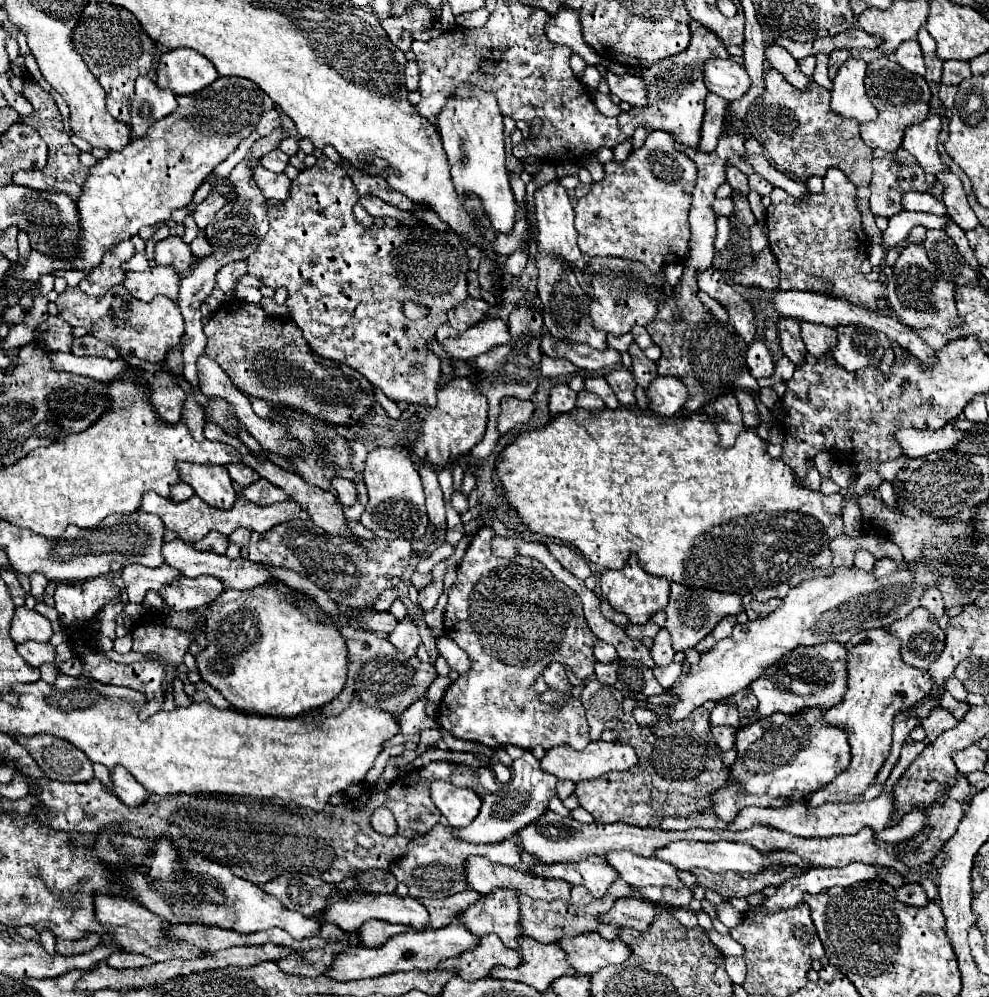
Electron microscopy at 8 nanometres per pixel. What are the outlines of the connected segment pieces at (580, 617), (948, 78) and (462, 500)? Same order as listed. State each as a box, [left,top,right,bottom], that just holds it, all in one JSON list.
[[437,527,597,749],[941,61,969,85],[451,491,469,513]]

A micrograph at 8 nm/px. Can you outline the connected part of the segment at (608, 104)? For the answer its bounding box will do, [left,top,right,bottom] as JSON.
[592,91,622,116]

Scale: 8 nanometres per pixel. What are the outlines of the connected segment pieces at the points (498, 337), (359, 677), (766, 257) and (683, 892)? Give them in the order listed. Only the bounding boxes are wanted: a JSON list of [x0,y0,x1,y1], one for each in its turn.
[[441,317,511,361],[319,625,437,717],[729,247,781,293],[659,887,693,908]]

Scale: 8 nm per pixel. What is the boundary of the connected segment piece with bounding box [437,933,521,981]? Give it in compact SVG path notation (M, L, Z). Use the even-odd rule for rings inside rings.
M493 933L479 937L479 945L457 955L451 959L445 959L439 963L439 971L453 971L465 981L477 981L483 977L489 977L489 969L495 965L505 967L517 967L521 963L521 957L515 949L509 949L501 943L501 939Z

